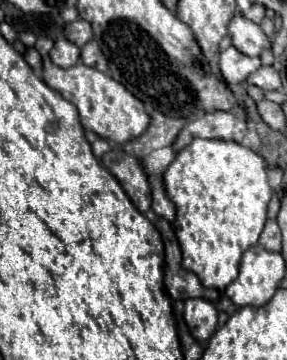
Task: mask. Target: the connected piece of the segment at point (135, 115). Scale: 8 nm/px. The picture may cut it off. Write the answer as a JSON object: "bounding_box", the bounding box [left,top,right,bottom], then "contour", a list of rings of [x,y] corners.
{"bounding_box":[42,57,150,143],"contour":[[[44,57],[42,77],[50,89],[58,91],[66,101],[70,101],[78,109],[82,127],[94,131],[104,139],[110,139],[114,143],[126,143],[142,135],[150,125],[150,115],[144,111],[144,103],[136,99],[130,91],[126,91],[126,87],[122,87],[118,81],[114,81],[112,77],[104,75],[94,67],[78,63],[70,69],[62,69],[56,67],[48,57]]]}

